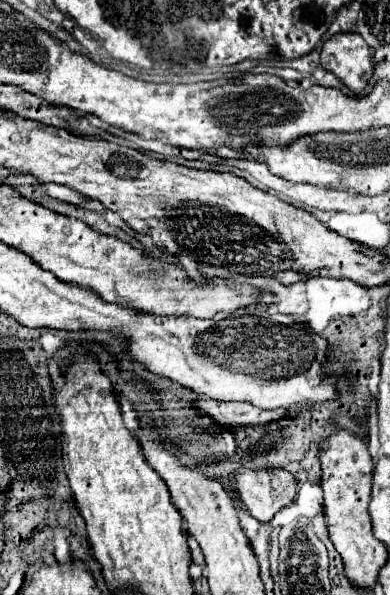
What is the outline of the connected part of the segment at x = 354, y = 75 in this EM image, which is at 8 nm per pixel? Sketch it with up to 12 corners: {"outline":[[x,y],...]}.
{"outline":[[360,34],[324,42],[320,64],[350,92],[372,78],[372,58]]}

